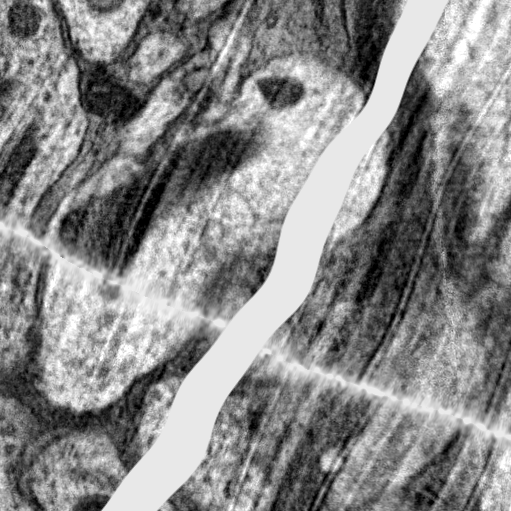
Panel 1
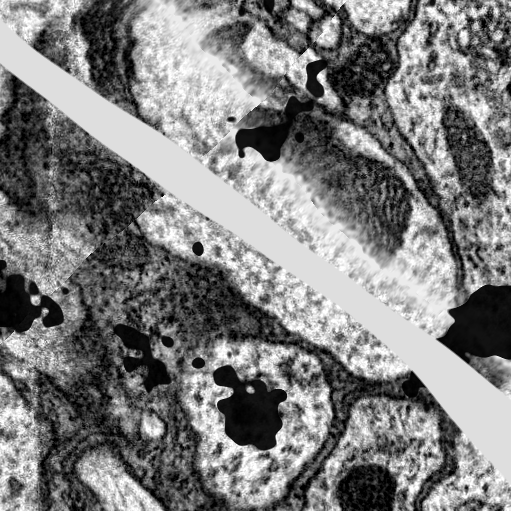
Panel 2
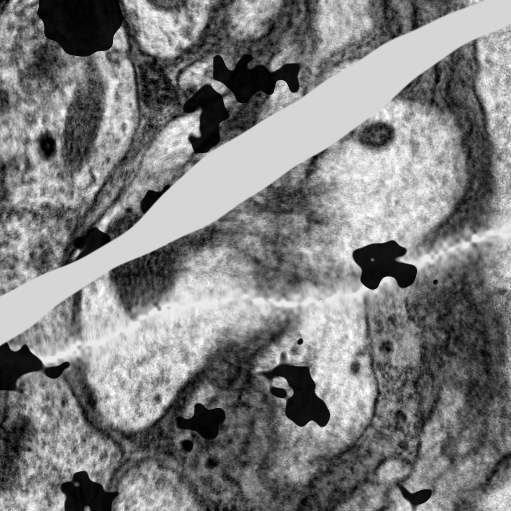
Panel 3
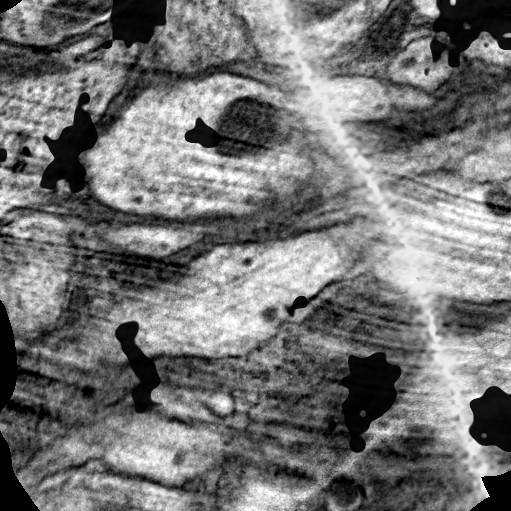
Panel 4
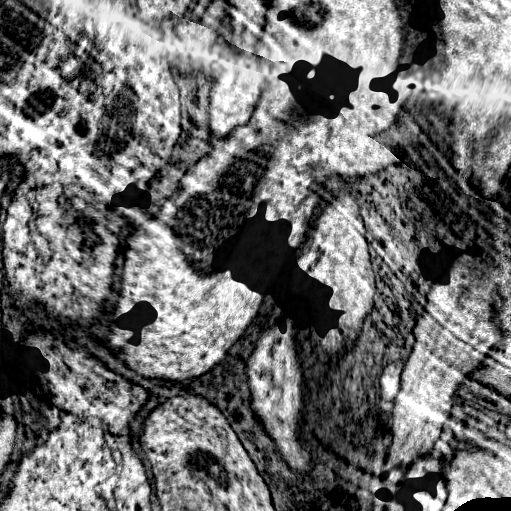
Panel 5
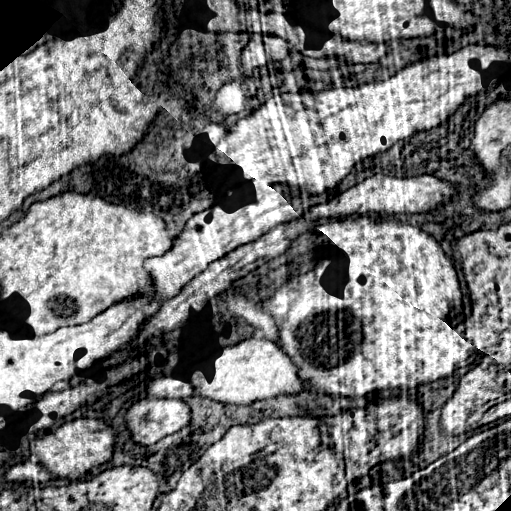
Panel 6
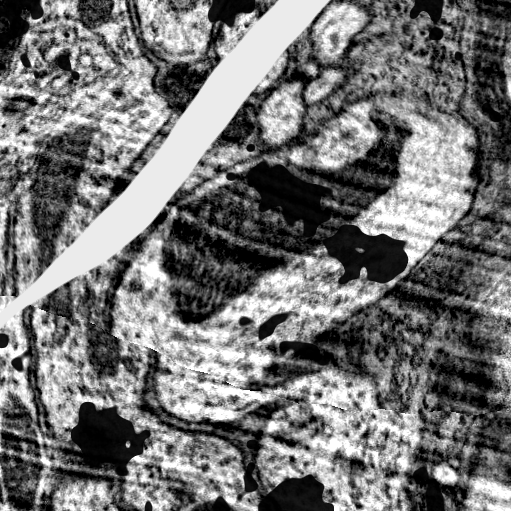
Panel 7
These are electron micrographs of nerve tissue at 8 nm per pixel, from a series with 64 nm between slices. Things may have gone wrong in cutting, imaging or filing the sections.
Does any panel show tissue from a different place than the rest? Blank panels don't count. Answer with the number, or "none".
none

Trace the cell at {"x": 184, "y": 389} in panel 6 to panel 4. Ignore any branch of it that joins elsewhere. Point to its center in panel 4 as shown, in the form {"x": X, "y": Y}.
{"x": 405, "y": 99}

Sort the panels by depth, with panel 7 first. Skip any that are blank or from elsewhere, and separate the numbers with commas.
7, 2, 1, 5, 3, 4, 6

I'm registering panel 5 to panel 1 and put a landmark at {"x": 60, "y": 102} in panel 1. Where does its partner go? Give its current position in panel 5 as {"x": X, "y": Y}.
{"x": 148, "y": 69}

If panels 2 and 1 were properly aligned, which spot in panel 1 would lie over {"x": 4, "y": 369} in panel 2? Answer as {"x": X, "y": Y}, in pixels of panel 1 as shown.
{"x": 483, "y": 408}

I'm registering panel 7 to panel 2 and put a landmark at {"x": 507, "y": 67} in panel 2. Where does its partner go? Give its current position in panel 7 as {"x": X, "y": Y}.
{"x": 36, "y": 85}

